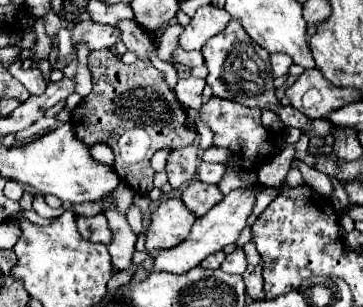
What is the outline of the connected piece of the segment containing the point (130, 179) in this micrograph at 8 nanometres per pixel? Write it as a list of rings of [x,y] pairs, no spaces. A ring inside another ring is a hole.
[[[101,49],[101,51],[91,51],[89,69],[93,77],[93,91],[87,97],[83,97],[81,105],[71,113],[73,129],[77,137],[87,145],[99,145],[99,143],[111,145],[113,151],[117,153],[113,167],[117,169],[119,177],[125,183],[129,183],[129,187],[135,193],[147,195],[153,189],[153,169],[149,167],[149,157],[157,151],[157,147],[177,149],[193,143],[195,135],[193,131],[187,129],[187,119],[183,119],[185,111],[169,91],[163,73],[159,73],[149,63],[135,61],[133,65],[125,65],[115,53],[111,53],[109,49]],[[133,127],[143,127],[151,137],[151,149],[147,151],[147,157],[139,163],[127,163],[119,159],[117,139],[127,129]],[[145,171],[149,171],[149,175],[145,175]]]

